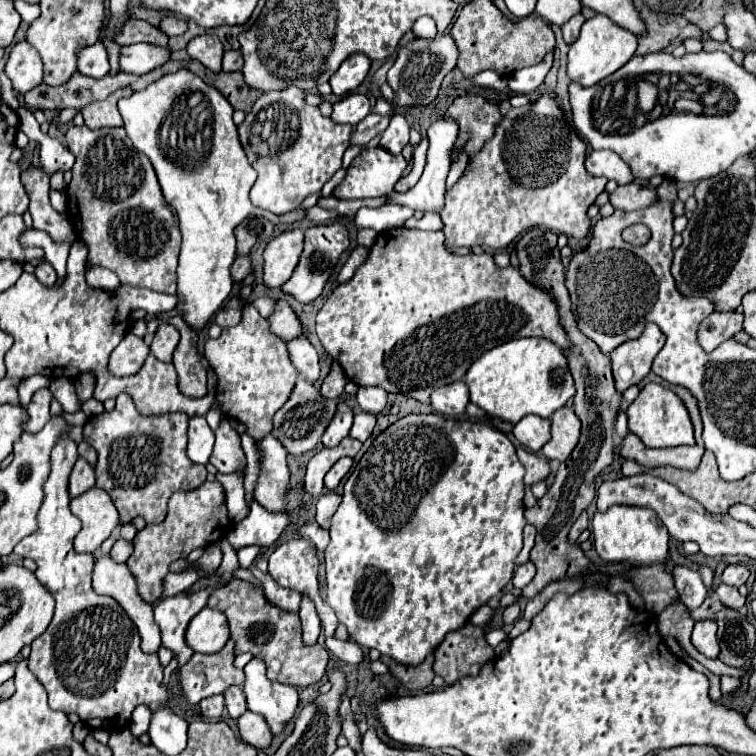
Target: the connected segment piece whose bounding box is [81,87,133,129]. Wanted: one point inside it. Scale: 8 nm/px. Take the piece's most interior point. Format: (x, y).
(100, 114)

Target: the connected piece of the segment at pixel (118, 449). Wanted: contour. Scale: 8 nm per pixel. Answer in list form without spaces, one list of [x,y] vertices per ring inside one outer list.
[[[119,395],[113,411],[105,411],[93,419],[83,429],[85,441],[97,451],[97,487],[105,489],[119,511],[119,523],[131,523],[141,515],[147,523],[161,523],[167,515],[167,501],[175,491],[193,491],[207,479],[207,469],[189,461],[185,453],[187,445],[187,413],[169,413],[161,417],[143,417],[137,413],[129,395]]]

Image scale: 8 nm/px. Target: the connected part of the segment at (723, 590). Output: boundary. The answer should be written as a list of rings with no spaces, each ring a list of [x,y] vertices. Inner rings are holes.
[[[725,583],[717,585],[715,587],[715,595],[719,597],[719,601],[725,605],[725,607],[731,607],[731,609],[741,609],[745,605],[745,597],[739,595],[739,591],[735,587],[729,587]]]

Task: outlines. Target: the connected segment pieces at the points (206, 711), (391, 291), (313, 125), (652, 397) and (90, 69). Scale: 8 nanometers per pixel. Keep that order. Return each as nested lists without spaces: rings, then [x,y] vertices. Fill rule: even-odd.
[[[223,695],[207,697],[207,699],[203,699],[203,701],[199,703],[199,707],[201,707],[201,713],[203,713],[205,717],[209,717],[209,719],[213,719],[213,717],[221,717],[221,713],[223,713],[223,709],[225,709]]]
[[[389,229],[379,233],[367,263],[355,277],[339,285],[317,313],[317,335],[327,353],[345,367],[357,385],[377,385],[387,393],[403,393],[421,403],[429,403],[433,389],[465,377],[469,365],[487,349],[519,337],[545,337],[567,349],[567,335],[559,325],[555,301],[541,289],[527,283],[519,269],[499,269],[489,253],[453,255],[443,247],[441,231]]]
[[[299,87],[263,93],[239,125],[241,145],[259,173],[251,189],[251,203],[275,215],[297,209],[307,195],[321,191],[333,173],[341,169],[343,153],[351,145],[353,131],[353,125],[335,123],[323,117],[317,107],[307,105],[305,91]]]
[[[649,383],[639,393],[639,397],[627,409],[629,429],[635,433],[647,447],[651,449],[665,449],[665,447],[679,447],[679,445],[695,445],[693,425],[683,401],[669,389]]]
[[[97,41],[95,45],[87,45],[87,47],[79,49],[77,71],[81,75],[93,77],[93,79],[101,79],[109,73],[109,59],[107,59],[107,51],[105,51],[101,41]]]

